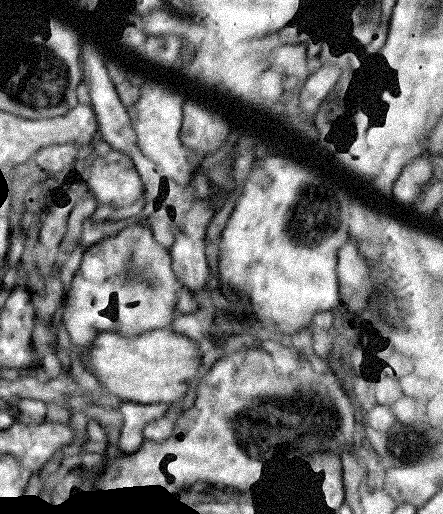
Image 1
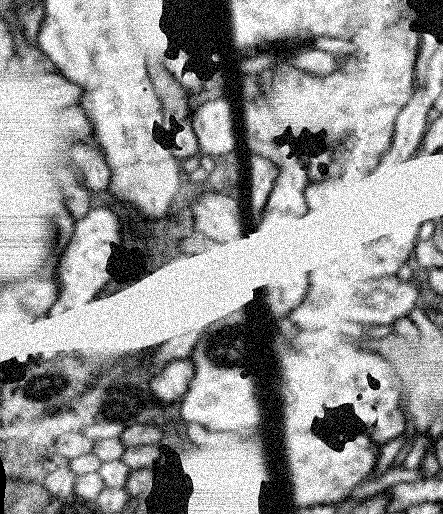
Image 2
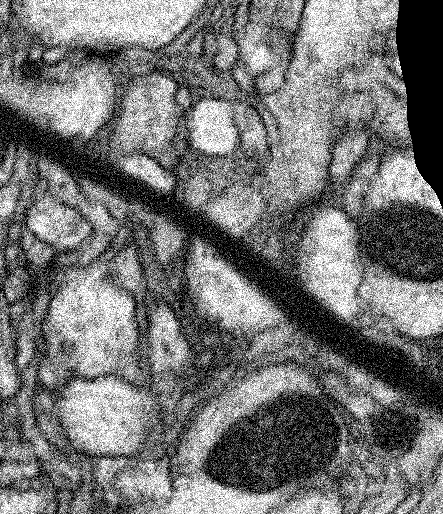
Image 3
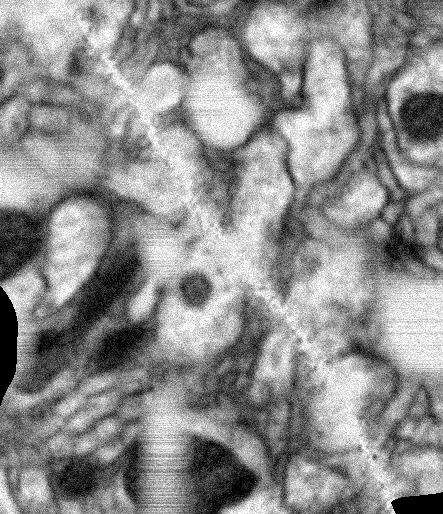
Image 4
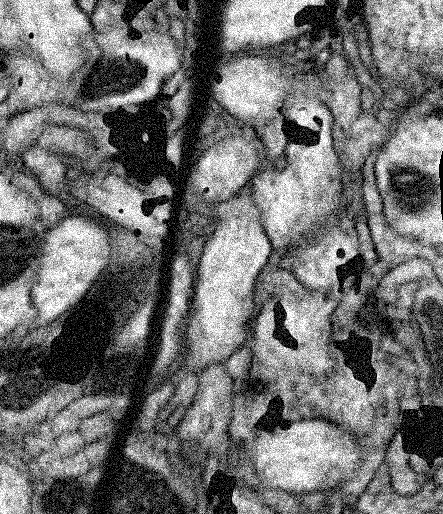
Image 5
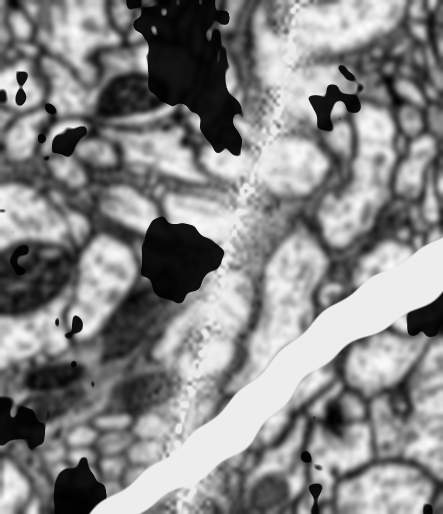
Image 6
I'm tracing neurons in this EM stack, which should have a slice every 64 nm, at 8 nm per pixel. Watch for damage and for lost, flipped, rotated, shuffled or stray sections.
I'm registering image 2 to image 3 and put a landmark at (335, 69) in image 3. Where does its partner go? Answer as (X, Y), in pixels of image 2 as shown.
(102, 82)

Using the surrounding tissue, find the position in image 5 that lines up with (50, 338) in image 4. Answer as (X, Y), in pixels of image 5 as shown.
(31, 357)

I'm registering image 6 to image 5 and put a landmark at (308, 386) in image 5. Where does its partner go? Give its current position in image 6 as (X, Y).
(386, 429)

